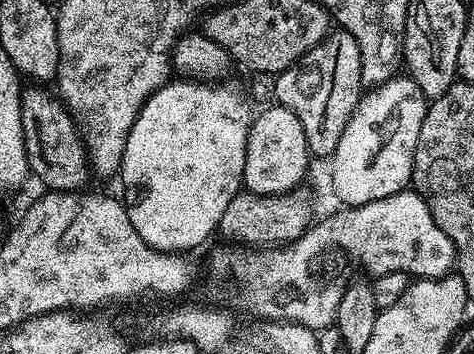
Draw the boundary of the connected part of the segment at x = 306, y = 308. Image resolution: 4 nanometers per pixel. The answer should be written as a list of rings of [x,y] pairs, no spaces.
[[[399,191],[395,195],[374,197],[371,203],[338,210],[338,213],[322,221],[320,218],[310,225],[297,241],[276,247],[242,247],[237,243],[219,246],[209,257],[209,289],[217,300],[214,302],[234,305],[265,321],[302,325],[316,331],[336,322],[339,299],[343,299],[345,288],[354,280],[353,272],[360,265],[369,272],[370,278],[387,275],[391,271],[408,273],[417,279],[443,277],[454,268],[455,254],[451,239],[447,239],[439,223],[435,223],[427,203],[416,191]]]

